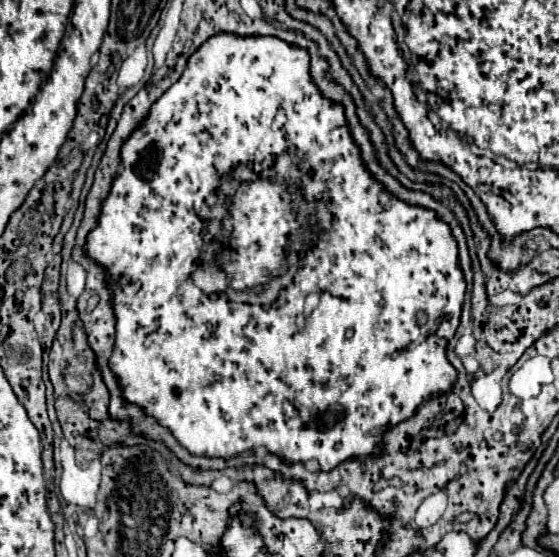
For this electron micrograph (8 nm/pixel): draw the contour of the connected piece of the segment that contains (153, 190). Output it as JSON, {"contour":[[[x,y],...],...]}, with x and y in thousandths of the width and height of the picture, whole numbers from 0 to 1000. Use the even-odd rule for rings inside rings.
{"contour":[[[394,57],[394,61],[383,61],[383,65],[376,65],[376,68],[372,68],[372,72],[369,72],[369,75],[365,75],[365,79],[361,79],[361,83],[358,83],[358,86],[354,86],[354,90],[351,90],[351,97],[343,97],[343,101],[340,101],[340,108],[336,108],[336,115],[333,115],[333,122],[329,122],[329,129],[326,129],[326,136],[322,136],[322,144],[318,144],[318,147],[311,147],[311,151],[308,151],[308,154],[304,154],[304,158],[301,158],[301,162],[297,162],[297,165],[293,165],[293,169],[290,169],[290,172],[286,172],[286,176],[283,176],[283,180],[279,180],[279,183],[275,183],[275,187],[272,187],[272,190],[268,190],[268,201],[265,201],[265,208],[261,208],[261,215],[254,215],[254,223],[250,223],[250,226],[247,226],[247,230],[243,230],[243,233],[240,233],[240,237],[236,237],[236,241],[233,241],[233,244],[229,244],[229,248],[225,248],[225,255],[222,255],[222,259],[218,259],[218,269],[215,269],[215,287],[218,287],[218,309],[215,309],[215,312],[211,312],[211,316],[208,316],[208,320],[204,320],[204,323],[200,323],[200,334],[197,334],[197,345],[193,345],[193,352],[190,352],[190,355],[186,355],[186,359],[182,359],[182,373],[179,373],[179,388],[175,388],[175,399],[172,399],[172,406],[168,406],[168,409],[165,409],[165,413],[161,413],[161,417],[157,417],[157,424],[154,424],[154,438],[150,438],[150,452],[154,452],[154,460],[157,460],[157,463],[161,463],[161,467],[168,467],[168,470],[172,470],[172,474],[175,474],[175,478],[182,478],[182,481],[186,481],[186,485],[190,485],[190,496],[193,496],[193,506],[197,506],[197,510],[200,510],[200,517],[204,517],[204,521],[208,521],[208,524],[211,524],[211,528],[204,528],[204,531],[200,531],[200,553],[204,553],[204,567],[208,567],[208,607],[204,607],[204,625],[200,625],[200,639],[197,639],[197,664],[200,664],[200,668],[204,668],[204,675],[208,675],[208,682],[211,682],[211,689],[215,689],[215,697],[218,697],[218,715],[222,715],[222,718],[225,718],[225,722],[233,722],[233,725],[243,725],[243,729],[250,729],[250,732],[254,732],[254,736],[258,736],[258,740],[261,740],[261,743],[265,743],[265,747],[272,747],[272,750],[275,750],[275,754],[279,754],[279,758],[283,758],[283,761],[286,761],[286,765],[293,765],[293,768],[301,768],[301,772],[304,772],[304,776],[308,776],[308,779],[311,779],[311,786],[315,786],[315,790],[318,790],[318,794],[322,794],[322,801],[329,801],[329,804],[333,804],[333,808],[336,808],[336,811],[340,811],[340,815],[343,815],[343,819],[369,819],[369,822],[401,822],[401,826],[408,826],[408,822],[419,822],[419,819],[426,819],[426,815],[433,815],[433,811],[444,811],[444,808],[454,808],[454,804],[465,804],[465,801],[469,801],[469,804],[476,804],[476,808],[479,808],[479,811],[483,811],[483,815],[490,815],[490,819],[497,819],[497,822],[501,822],[501,826],[504,826],[504,829],[508,829],[508,833],[530,833],[530,829],[540,829],[540,833],[547,833],[547,829],[551,829],[551,826],[565,826],[565,829],[569,829],[569,833],[572,833],[572,844],[576,844],[576,847],[590,847],[590,844],[597,844],[597,840],[601,840],[601,837],[605,837],[605,833],[612,833],[612,829],[619,829],[619,826],[626,826],[626,822],[644,822],[644,819],[665,819],[665,815],[680,815],[680,811],[683,811],[683,779],[687,779],[687,776],[694,776],[694,772],[701,772],[701,768],[705,768],[705,765],[708,765],[708,761],[716,761],[716,758],[723,758],[723,754],[730,754],[730,750],[733,750],[733,747],[741,747],[741,743],[744,743],[744,736],[748,736],[748,729],[751,729],[751,725],[755,725],[755,722],[762,722],[762,718],[773,718],[773,715],[784,715],[784,711],[791,711],[791,707],[798,707],[798,704],[805,704],[805,700],[809,700],[809,693],[812,693],[812,686],[816,686],[816,679],[819,679],[819,668],[816,668],[816,661],[812,661],[812,657],[809,657],[809,654],[805,654],[805,650],[801,650],[801,643],[798,643],[798,621],[801,621],[801,614],[805,614],[805,610],[809,610],[809,607],[812,607],[812,600],[816,600],[816,592],[819,592],[819,582],[823,582],[823,560],[826,560],[826,546],[830,546],[830,524],[834,524],[834,506],[830,506],[830,492],[826,492],[826,481],[823,481],[823,474],[819,474],[819,438],[816,438],[816,431],[812,431],[812,424],[809,424],[809,409],[805,409],[805,406],[801,406],[801,402],[798,402],[798,399],[794,399],[794,395],[791,395],[791,391],[784,391],[784,388],[780,388],[780,381],[776,381],[776,377],[766,377],[766,373],[755,373],[755,370],[744,370],[744,366],[730,366],[730,363],[723,363],[723,359],[716,359],[716,355],[708,355],[708,352],[701,352],[701,348],[698,348],[698,345],[694,345],[694,341],[691,341],[691,338],[687,338],[687,334],[683,334],[683,330],[680,330],[680,327],[676,327],[676,323],[673,323],[673,320],[669,320],[669,316],[665,316],[665,312],[662,312],[662,309],[658,309],[658,305],[655,305],[655,298],[651,298],[651,291],[648,291],[648,276],[644,276],[644,266],[640,266],[640,259],[637,259],[637,255],[633,255],[633,248],[630,248],[630,244],[626,244],[626,233],[623,233],[623,219],[619,219],[619,205],[615,205],[615,190],[612,190],[612,187],[601,187],[601,183],[594,183],[594,180],[590,180],[590,176],[583,176],[583,172],[580,172],[580,169],[576,169],[576,165],[572,165],[572,158],[569,158],[569,154],[565,154],[565,151],[562,151],[562,144],[558,144],[558,136],[555,136],[555,101],[551,101],[551,90],[547,90],[547,86],[537,86],[537,83],[526,83],[526,79],[515,79],[515,75],[508,75],[508,72],[501,72],[501,68],[494,68],[494,65],[465,65],[465,61],[462,61],[462,65],[426,65],[426,61],[411,61],[411,57]],[[530,280],[533,280],[533,284],[540,284],[540,291],[547,291],[547,309],[555,309],[555,312],[558,312],[558,316],[562,316],[562,320],[565,320],[565,323],[580,323],[580,327],[583,327],[583,330],[587,330],[587,345],[583,345],[583,348],[576,348],[576,355],[580,355],[580,359],[583,359],[583,363],[587,363],[587,373],[590,373],[590,381],[594,381],[594,384],[597,384],[597,413],[594,413],[594,395],[596,395],[596,390],[594,390],[594,386],[592,386],[592,384],[590,384],[590,381],[589,381],[589,377],[587,377],[587,373],[585,373],[585,368],[583,368],[583,366],[581,366],[581,364],[580,364],[580,363],[567,363],[567,361],[565,361],[565,354],[567,354],[567,352],[569,352],[569,350],[571,350],[571,348],[574,348],[574,346],[576,346],[576,345],[580,345],[580,343],[581,343],[581,341],[583,341],[583,338],[585,338],[585,336],[583,336],[583,330],[581,330],[581,329],[578,329],[578,327],[564,327],[564,325],[562,325],[562,323],[560,323],[560,321],[558,321],[558,320],[556,320],[556,318],[555,318],[555,316],[553,316],[553,314],[549,314],[549,312],[544,312],[544,311],[542,311],[542,309],[540,309],[540,305],[542,305],[542,302],[544,302],[544,298],[542,298],[542,296],[540,296],[540,294],[531,294],[531,293],[537,293],[537,287],[535,287],[535,285],[533,285],[533,284],[531,284],[531,282],[530,282]],[[490,284],[494,284],[494,285],[497,285],[497,287],[496,287],[496,289],[494,289],[494,291],[492,291],[492,296],[490,296],[490,300],[488,300],[488,303],[487,303],[487,305],[483,305],[483,307],[479,307],[479,309],[478,309],[478,311],[476,311],[476,316],[469,316],[469,312],[465,312],[465,309],[472,309],[472,305],[479,305],[479,302],[483,302],[483,298],[487,298],[487,294],[490,294]],[[433,291],[444,291],[444,293],[438,293],[438,294],[436,294],[436,298],[435,298],[435,302],[433,302],[433,303],[431,303],[431,305],[426,305],[426,303],[424,303],[424,305],[420,305],[420,307],[417,307],[417,311],[415,311],[415,312],[411,312],[411,314],[403,314],[403,318],[401,318],[401,320],[399,320],[399,323],[397,323],[397,327],[395,327],[395,330],[394,330],[394,334],[392,334],[392,336],[390,336],[390,338],[388,338],[388,341],[386,341],[386,350],[388,350],[388,354],[394,354],[394,346],[401,346],[401,350],[404,350],[404,352],[408,352],[408,350],[411,350],[411,352],[408,352],[408,363],[411,363],[411,370],[408,370],[408,373],[411,373],[411,384],[408,384],[408,388],[404,388],[404,391],[401,391],[401,395],[397,395],[397,434],[394,434],[394,449],[390,449],[390,452],[383,452],[383,474],[386,474],[386,478],[390,478],[390,481],[394,481],[394,485],[401,485],[401,488],[404,488],[404,497],[403,497],[403,496],[397,496],[397,494],[392,494],[392,492],[390,492],[390,490],[392,490],[392,483],[390,483],[390,481],[383,481],[383,479],[377,479],[377,481],[372,481],[372,483],[370,483],[370,485],[361,485],[361,483],[351,483],[351,485],[349,485],[349,487],[347,487],[347,488],[345,488],[345,490],[343,490],[343,503],[340,503],[340,488],[343,488],[343,485],[347,485],[347,481],[343,481],[343,470],[351,470],[351,467],[354,467],[354,449],[358,449],[358,442],[361,442],[361,438],[365,438],[365,434],[376,434],[376,420],[372,420],[372,417],[365,417],[365,413],[361,413],[361,409],[365,409],[365,406],[369,406],[369,402],[372,402],[372,395],[365,395],[365,399],[361,399],[361,391],[367,391],[367,393],[370,393],[370,391],[374,391],[374,393],[379,393],[379,395],[381,395],[381,397],[385,397],[385,388],[379,388],[379,386],[381,386],[381,384],[385,384],[385,382],[377,382],[377,377],[376,377],[376,375],[374,375],[374,373],[372,373],[372,372],[370,372],[370,368],[369,368],[369,366],[372,366],[372,370],[383,370],[383,338],[386,338],[386,334],[390,334],[390,327],[394,327],[394,320],[397,320],[397,312],[401,312],[401,309],[408,309],[408,305],[415,305],[415,302],[419,302],[419,298],[426,298],[426,294],[433,294]],[[449,296],[451,296],[451,305],[454,305],[454,309],[462,309],[462,312],[454,312],[454,320],[451,320],[451,318],[449,318],[449,314],[447,314],[447,311],[449,311],[449,309],[451,309],[451,307],[449,307]],[[496,309],[506,309],[506,311],[508,311],[508,312],[510,312],[510,314],[508,314],[508,312],[506,312],[506,316],[508,316],[508,320],[510,320],[510,321],[512,321],[512,323],[501,323],[501,327],[497,327],[497,323],[488,323],[488,320],[487,320],[487,314],[490,314],[490,311],[496,311]],[[435,311],[445,311],[445,320],[447,320],[447,323],[426,323],[426,332],[424,332],[424,327],[422,327],[422,325],[420,325],[420,323],[413,323],[413,325],[410,325],[410,320],[419,320],[419,316],[420,316],[420,314],[426,314],[426,312],[428,312],[428,314],[429,314],[429,312],[435,312]],[[533,320],[538,320],[538,339],[540,339],[540,345],[546,345],[546,348],[547,348],[547,346],[553,346],[553,357],[549,357],[549,363],[553,363],[553,364],[560,364],[560,363],[564,363],[564,366],[558,366],[558,368],[562,368],[562,370],[564,370],[564,368],[567,368],[567,370],[569,370],[569,372],[567,372],[567,373],[565,373],[565,375],[567,375],[567,379],[569,379],[569,381],[546,381],[546,384],[540,384],[540,381],[537,381],[537,373],[533,373],[533,355],[530,355],[530,345],[526,345],[526,343],[528,343],[528,341],[533,341],[533,338],[531,338],[531,336],[530,336],[530,332],[528,332],[528,325],[530,325],[530,323],[531,323],[531,321],[533,321]],[[572,406],[574,406],[574,408],[576,408],[576,409],[580,409],[580,411],[581,411],[581,413],[585,413],[585,415],[592,415],[592,413],[594,413],[594,417],[580,417],[580,420],[572,420],[572,434],[569,434],[569,445],[562,445],[562,449],[551,449],[551,452],[547,452],[547,456],[544,456],[544,460],[540,460],[540,467],[558,467],[558,470],[540,470],[540,481],[537,481],[537,476],[538,476],[538,474],[537,474],[537,470],[535,470],[535,463],[533,463],[533,456],[531,456],[531,452],[530,452],[530,451],[528,451],[528,445],[544,445],[544,442],[546,442],[546,431],[547,431],[547,440],[549,440],[549,438],[551,438],[551,436],[553,436],[553,424],[551,424],[551,417],[553,417],[553,418],[555,418],[555,422],[556,422],[556,424],[560,424],[560,425],[562,425],[562,424],[567,424],[567,422],[569,422],[569,420],[571,420],[571,418],[572,418],[572,417],[576,417],[576,415],[578,415],[578,411],[576,411],[576,409],[572,409]],[[512,463],[513,463],[513,467],[517,467],[517,497],[515,497],[515,496],[513,496],[513,499],[497,499],[497,497],[488,497],[488,499],[487,499],[487,496],[501,496],[501,492],[497,492],[497,488],[501,488],[501,485],[515,485],[515,470],[512,470]],[[558,524],[569,524],[569,531],[572,531],[572,542],[569,542],[569,549],[565,549],[565,553],[562,553],[562,557],[558,557],[558,560],[555,560],[555,564],[551,564],[551,567],[547,567],[547,564],[544,564],[544,539],[547,539],[547,531],[551,531],[551,528],[558,528]],[[403,526],[404,526],[404,528],[406,528],[406,530],[408,530],[408,535],[410,535],[410,539],[413,539],[413,540],[419,540],[419,542],[431,542],[431,544],[463,544],[463,546],[465,546],[465,548],[469,548],[469,549],[483,549],[483,553],[476,553],[476,557],[472,557],[472,553],[465,553],[465,557],[462,557],[462,560],[454,560],[454,557],[451,557],[451,549],[447,549],[447,546],[411,546],[411,542],[408,542],[408,539],[404,539],[404,528],[403,528]],[[751,560],[758,560],[758,564],[762,564],[762,582],[758,582],[758,585],[748,585],[748,578],[744,578],[744,567],[748,567],[748,564],[751,564]],[[623,589],[630,589],[630,603],[626,603],[626,607],[619,607],[619,592],[623,592]]]}

